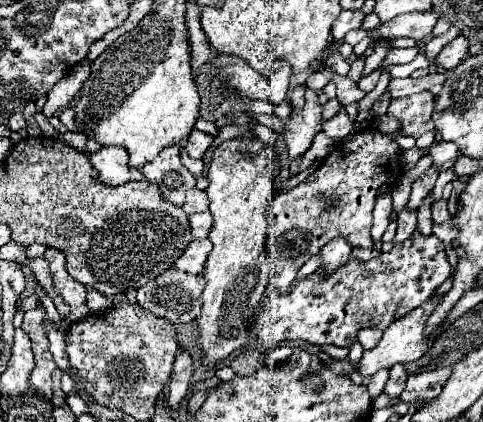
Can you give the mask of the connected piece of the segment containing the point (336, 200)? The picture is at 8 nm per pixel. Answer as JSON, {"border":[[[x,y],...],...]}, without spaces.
{"border":[[[368,126],[352,142],[342,142],[304,182],[274,198],[274,226],[268,234],[268,252],[272,260],[270,282],[278,290],[288,290],[304,262],[318,254],[334,236],[348,236],[350,244],[360,248],[374,244],[370,236],[374,198],[382,184],[398,181],[400,158],[400,146],[374,126]]]}

